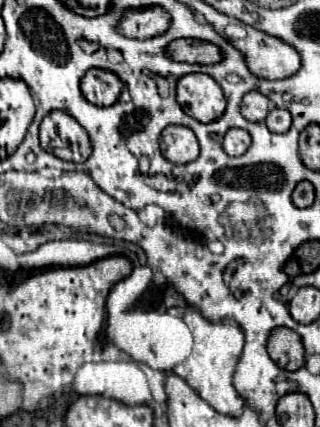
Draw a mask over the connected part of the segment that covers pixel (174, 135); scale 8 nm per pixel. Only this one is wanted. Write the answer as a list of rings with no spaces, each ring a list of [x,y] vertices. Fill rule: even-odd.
[[[169,125],[161,133],[161,153],[171,163],[189,163],[199,155],[199,141],[189,127]]]

